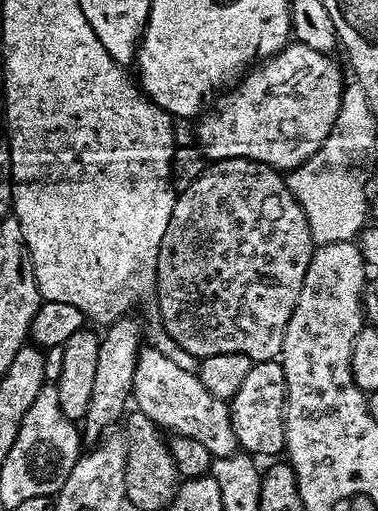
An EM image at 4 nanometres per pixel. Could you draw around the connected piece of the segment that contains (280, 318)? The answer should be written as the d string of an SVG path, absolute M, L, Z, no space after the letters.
M226 158L220 162L212 161L207 167L175 195L173 216L169 216L169 228L165 228L165 236L161 240L161 248L157 252L157 272L155 273L155 288L153 298L159 301L158 321L163 323L185 352L193 352L200 360L209 356L217 356L221 352L237 352L251 358L252 363L270 362L278 359L283 353L285 328L295 311L297 300L301 296L301 288L305 284L305 272L309 272L311 257L316 252L315 241L311 238L309 220L301 208L301 204L291 195L286 177L272 166L254 162L248 158Z

